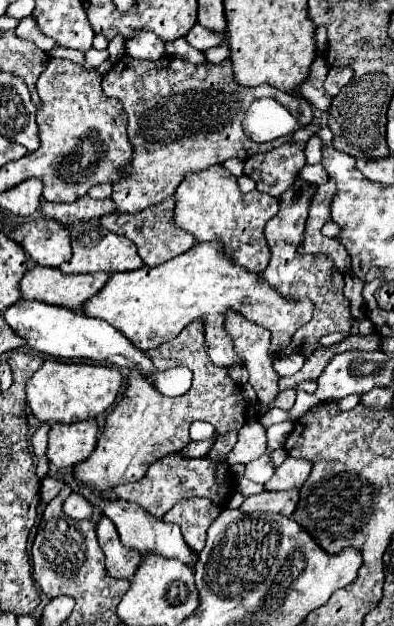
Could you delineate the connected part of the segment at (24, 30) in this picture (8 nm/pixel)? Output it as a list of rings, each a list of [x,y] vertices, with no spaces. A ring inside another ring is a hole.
[[[32,16],[22,19],[18,27],[16,27],[16,35],[20,39],[30,39],[34,41],[42,51],[50,51],[52,47],[56,47],[56,43],[52,39],[46,39],[46,35],[42,35],[42,31],[38,29],[37,23]]]

